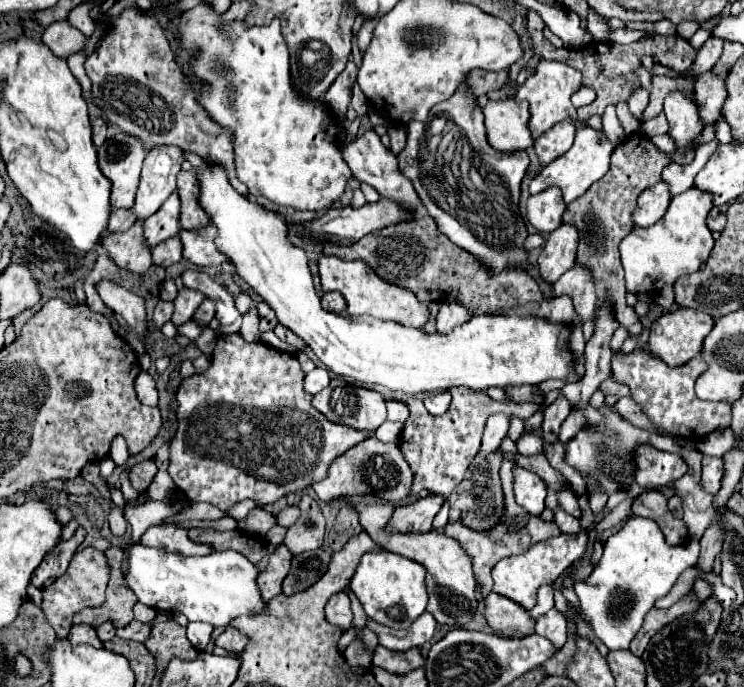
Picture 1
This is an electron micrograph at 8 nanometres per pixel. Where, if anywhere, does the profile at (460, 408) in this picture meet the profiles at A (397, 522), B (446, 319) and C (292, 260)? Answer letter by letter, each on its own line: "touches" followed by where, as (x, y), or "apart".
A: touches (439, 494)
B: apart
C: touches (466, 387)

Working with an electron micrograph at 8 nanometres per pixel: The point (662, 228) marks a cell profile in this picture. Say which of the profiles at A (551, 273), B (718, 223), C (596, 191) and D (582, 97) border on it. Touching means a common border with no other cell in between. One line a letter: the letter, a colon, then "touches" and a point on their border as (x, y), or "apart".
A: apart
B: touches (707, 219)
C: touches (621, 261)
D: apart

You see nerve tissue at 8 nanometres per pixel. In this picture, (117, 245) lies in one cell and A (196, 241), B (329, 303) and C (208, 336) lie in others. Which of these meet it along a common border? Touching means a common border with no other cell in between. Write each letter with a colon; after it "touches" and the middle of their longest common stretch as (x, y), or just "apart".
A: apart
B: apart
C: apart

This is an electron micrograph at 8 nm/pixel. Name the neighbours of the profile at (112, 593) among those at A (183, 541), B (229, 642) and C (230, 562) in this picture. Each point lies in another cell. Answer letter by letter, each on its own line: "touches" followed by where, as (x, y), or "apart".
A: apart
B: apart
C: touches (129, 588)

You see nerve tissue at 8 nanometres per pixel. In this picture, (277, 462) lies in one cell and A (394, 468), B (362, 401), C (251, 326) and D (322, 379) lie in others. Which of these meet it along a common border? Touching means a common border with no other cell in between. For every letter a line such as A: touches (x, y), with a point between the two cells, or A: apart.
A: touches (338, 456)
B: touches (337, 422)
C: touches (246, 340)
D: touches (304, 388)

